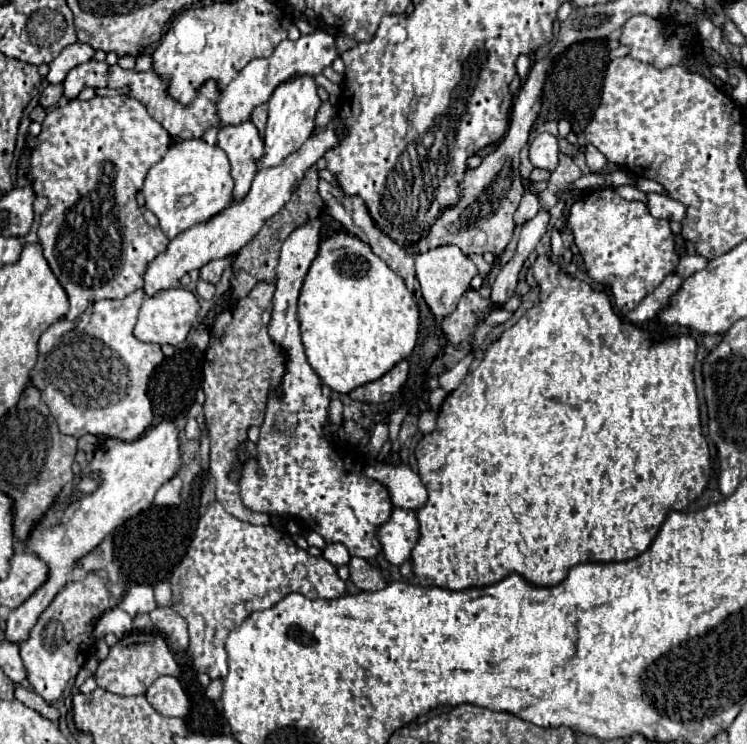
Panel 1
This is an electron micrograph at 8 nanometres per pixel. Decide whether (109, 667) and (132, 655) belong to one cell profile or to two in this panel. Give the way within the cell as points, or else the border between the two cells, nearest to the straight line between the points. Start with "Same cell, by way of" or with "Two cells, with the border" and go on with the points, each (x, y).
Same cell, by way of (122, 661), (130, 651)

